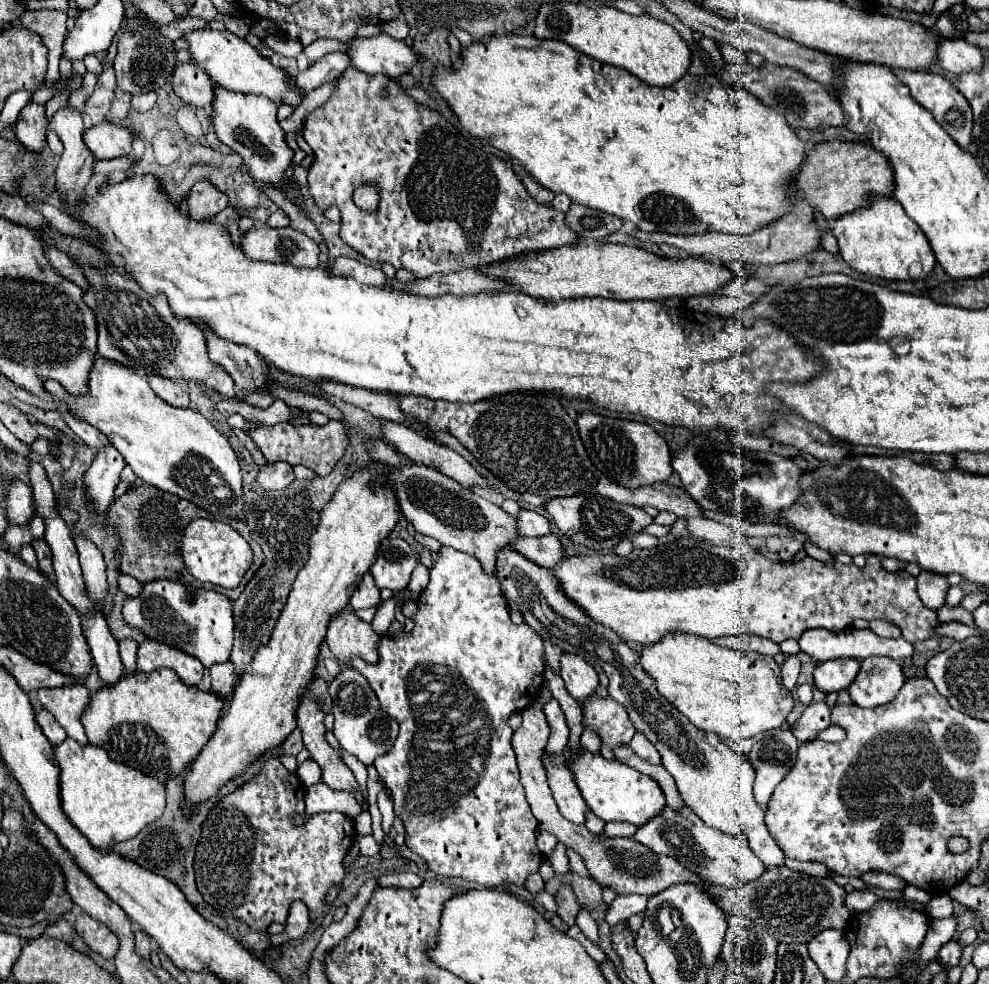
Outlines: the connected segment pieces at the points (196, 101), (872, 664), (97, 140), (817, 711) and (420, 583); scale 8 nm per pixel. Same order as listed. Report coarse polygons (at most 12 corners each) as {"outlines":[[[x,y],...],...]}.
{"outlines":[[[195,63],[175,67],[173,89],[181,101],[207,107],[215,85]],[[871,655],[847,689],[859,707],[889,703],[905,683],[895,659]],[[105,121],[83,141],[95,159],[131,155],[133,129]],[[811,703],[795,721],[793,735],[805,743],[831,725],[831,707]],[[423,563],[413,569],[409,587],[415,595],[427,587],[429,569]]]}

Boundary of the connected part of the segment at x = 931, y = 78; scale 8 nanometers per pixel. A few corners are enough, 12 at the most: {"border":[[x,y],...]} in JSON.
{"border":[[893,71],[957,141],[971,143],[973,111],[931,71]]}

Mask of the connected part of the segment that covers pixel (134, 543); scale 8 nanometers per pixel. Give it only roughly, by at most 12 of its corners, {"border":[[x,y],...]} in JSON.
{"border":[[137,483],[111,503],[121,573],[199,583],[175,551],[207,511]]}

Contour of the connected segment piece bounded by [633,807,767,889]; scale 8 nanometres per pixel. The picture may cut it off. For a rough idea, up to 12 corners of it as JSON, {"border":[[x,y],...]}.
{"border":[[683,807],[633,839],[703,881],[739,889],[767,869],[745,835]]}

